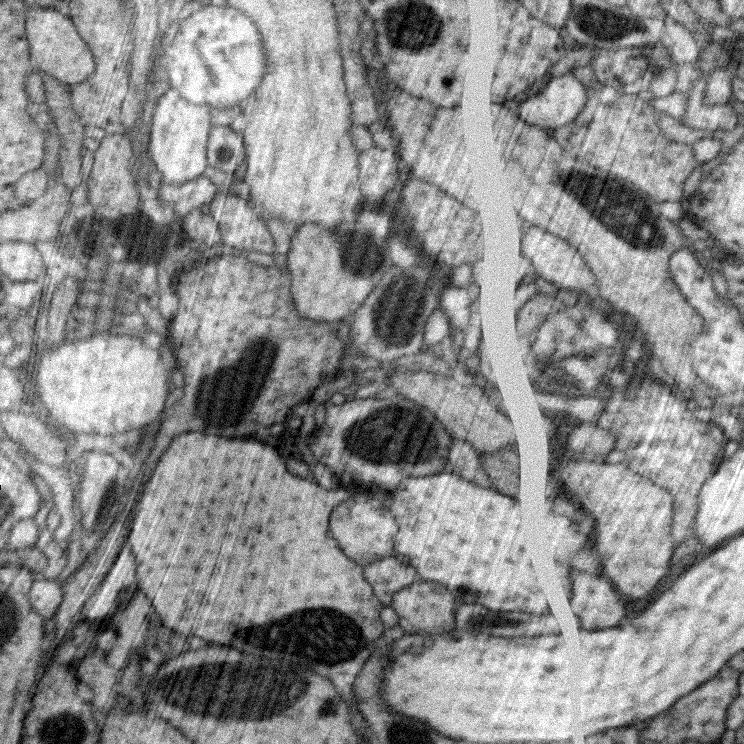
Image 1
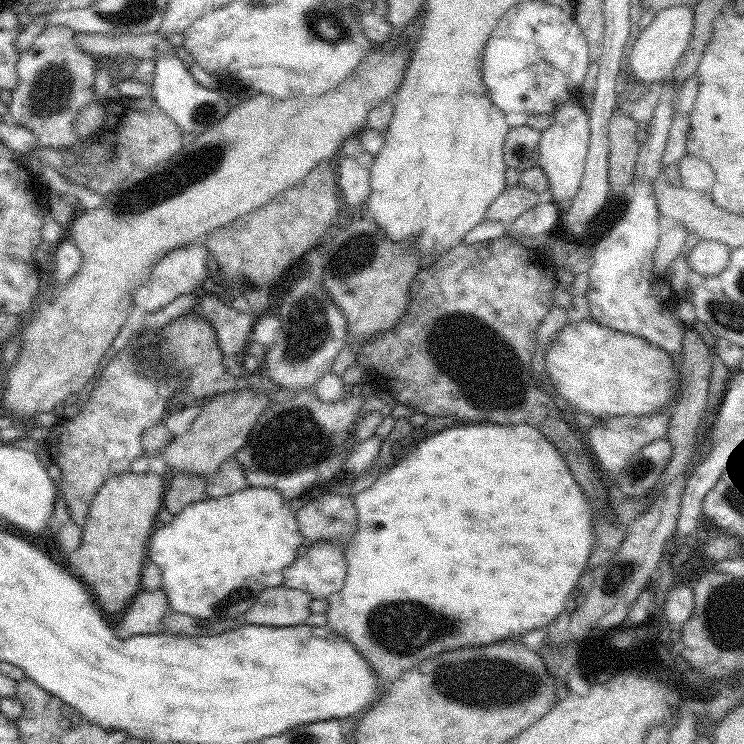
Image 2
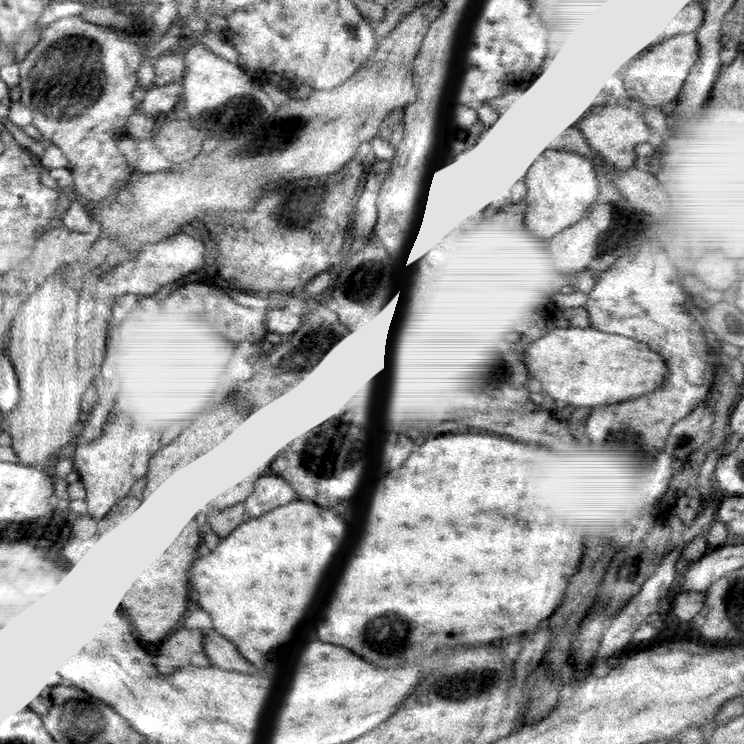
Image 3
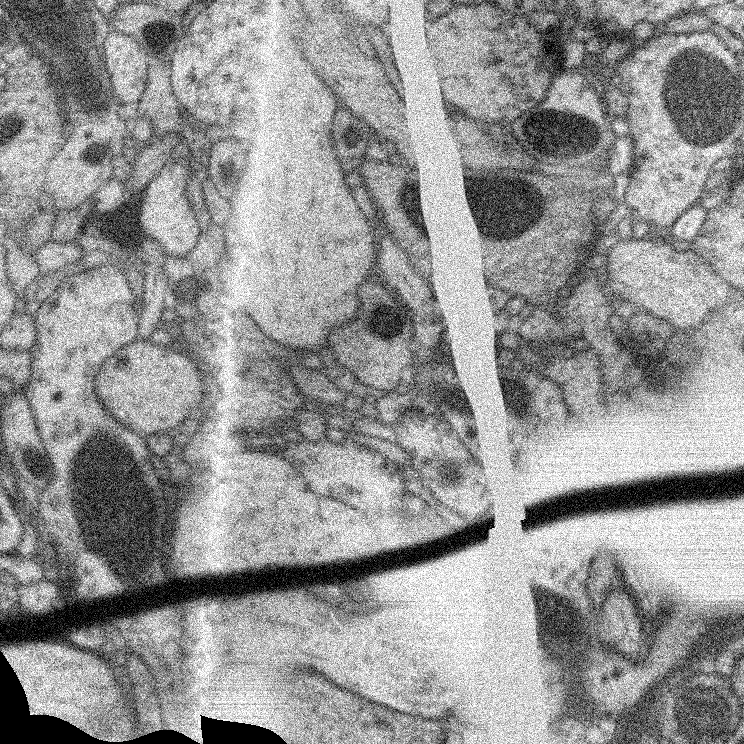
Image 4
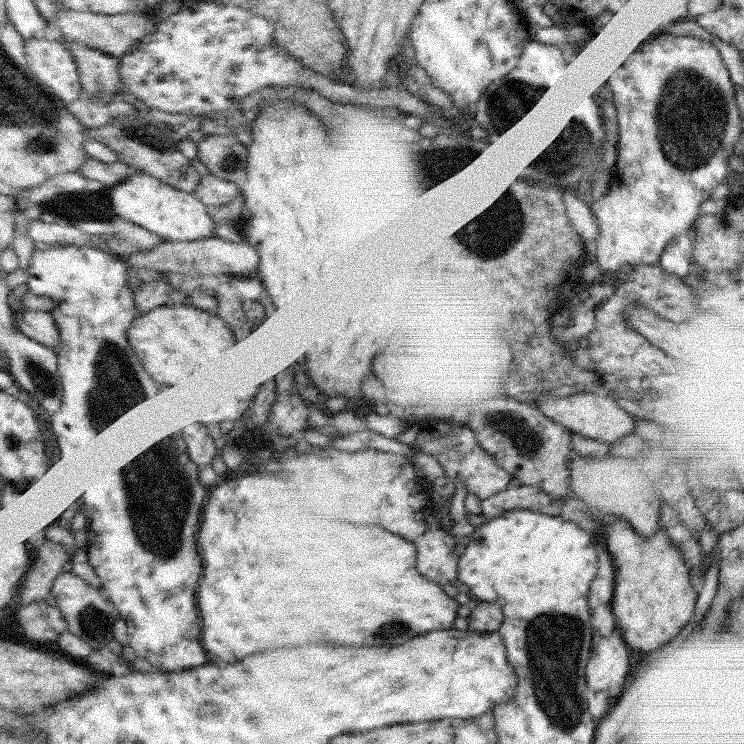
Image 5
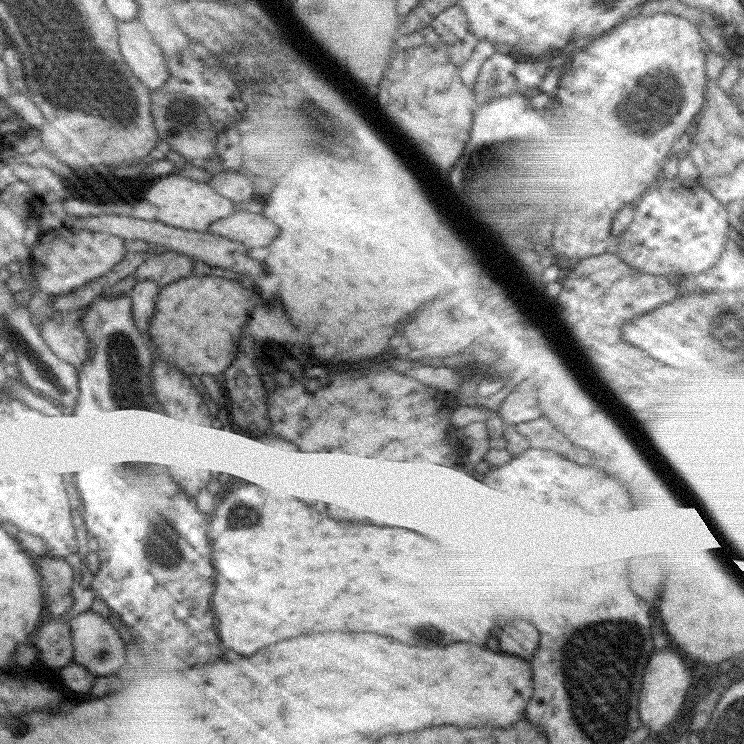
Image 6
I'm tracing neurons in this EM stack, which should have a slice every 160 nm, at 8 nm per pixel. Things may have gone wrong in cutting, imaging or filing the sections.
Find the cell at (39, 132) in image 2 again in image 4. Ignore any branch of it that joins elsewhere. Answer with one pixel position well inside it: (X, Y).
(688, 104)

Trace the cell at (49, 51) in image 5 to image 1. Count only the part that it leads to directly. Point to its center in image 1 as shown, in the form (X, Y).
(56, 46)

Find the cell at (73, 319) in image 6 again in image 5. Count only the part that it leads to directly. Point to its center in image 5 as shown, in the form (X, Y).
(40, 326)

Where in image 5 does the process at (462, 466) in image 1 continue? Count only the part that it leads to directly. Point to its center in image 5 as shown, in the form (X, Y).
(516, 497)

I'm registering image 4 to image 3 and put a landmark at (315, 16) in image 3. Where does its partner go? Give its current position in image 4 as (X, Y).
(468, 32)

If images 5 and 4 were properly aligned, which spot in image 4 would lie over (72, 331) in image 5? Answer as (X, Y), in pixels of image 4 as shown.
(61, 378)

